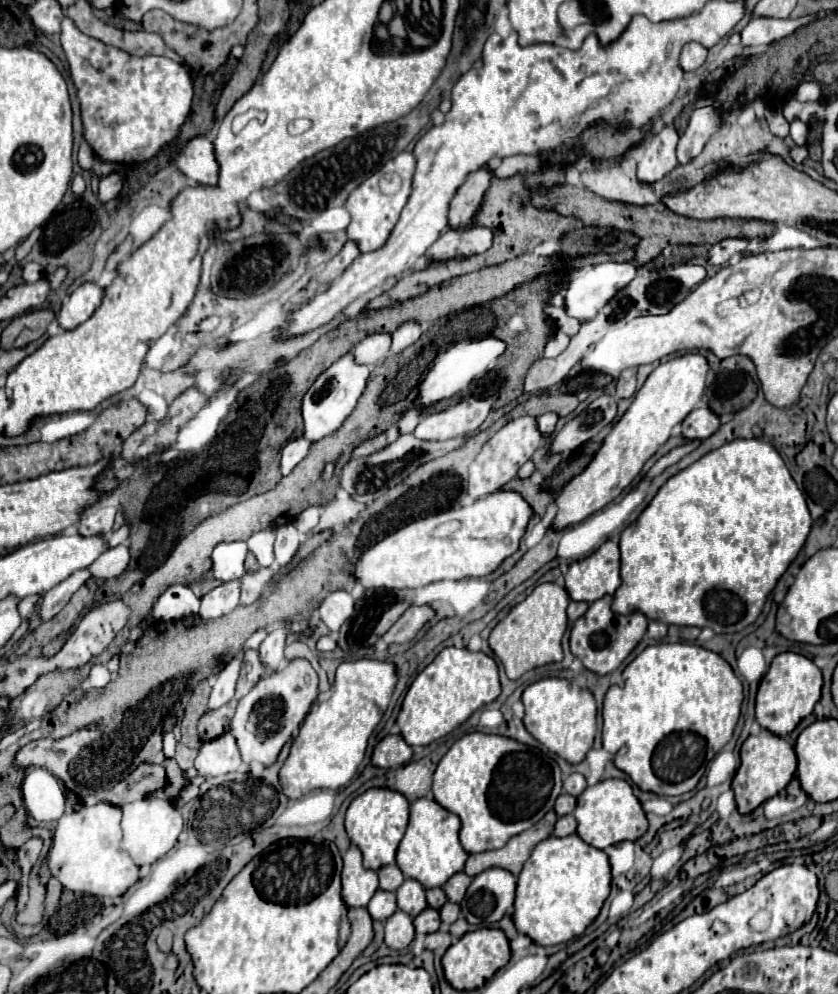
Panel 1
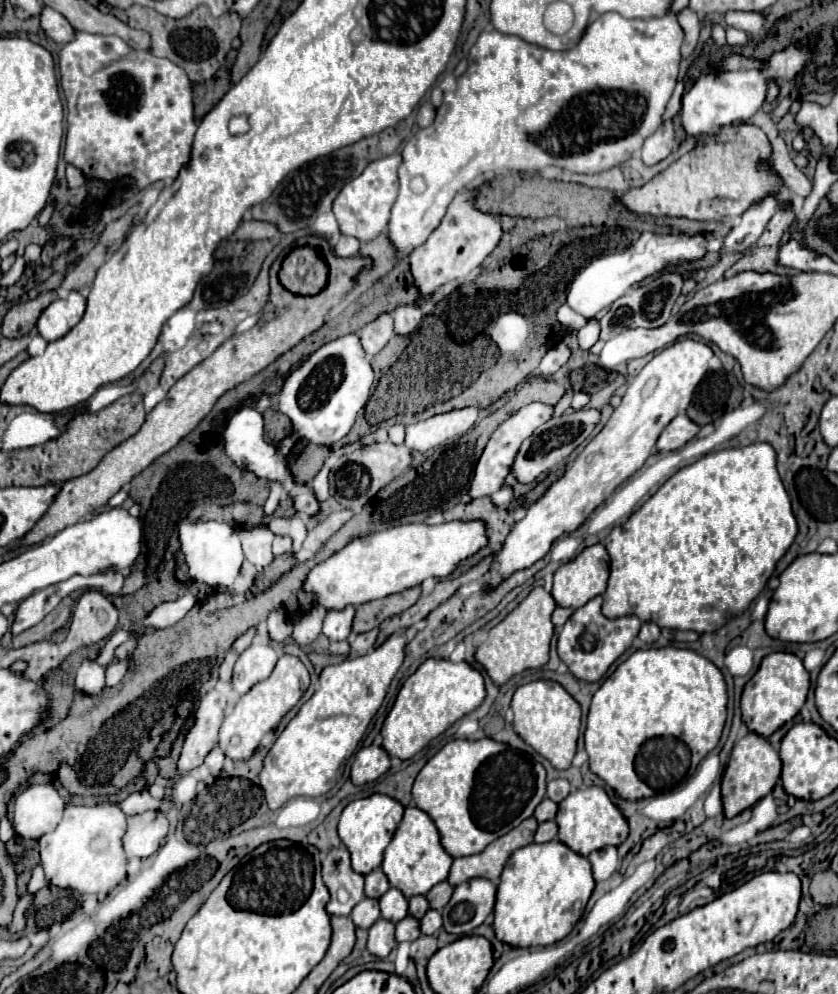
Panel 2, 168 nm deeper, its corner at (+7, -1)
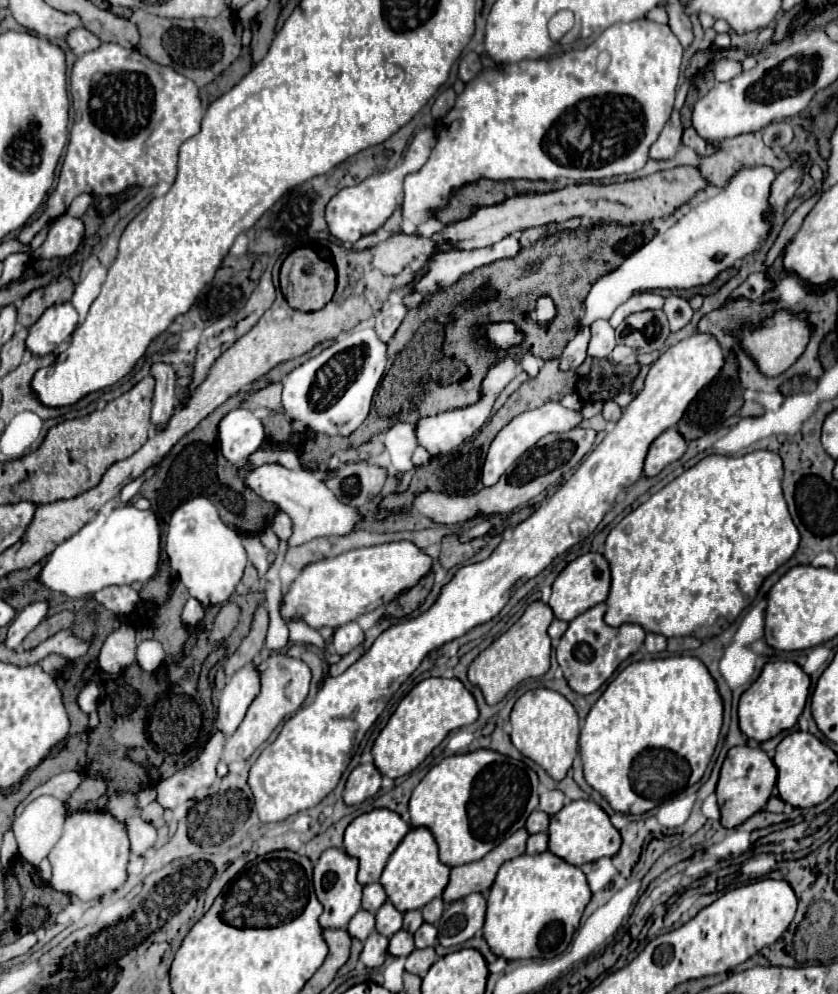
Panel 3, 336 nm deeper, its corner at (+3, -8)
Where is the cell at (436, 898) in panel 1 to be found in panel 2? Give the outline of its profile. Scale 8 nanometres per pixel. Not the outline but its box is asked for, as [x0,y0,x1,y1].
[409,896,429,920]

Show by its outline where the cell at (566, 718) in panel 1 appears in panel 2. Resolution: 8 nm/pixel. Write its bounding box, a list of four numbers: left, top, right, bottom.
[511,680,581,770]

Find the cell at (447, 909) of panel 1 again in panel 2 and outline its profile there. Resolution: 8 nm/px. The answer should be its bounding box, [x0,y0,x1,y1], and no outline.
[421,910,443,934]

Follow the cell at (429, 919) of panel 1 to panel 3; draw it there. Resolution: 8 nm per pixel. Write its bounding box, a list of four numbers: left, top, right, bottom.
[389,931,415,957]

